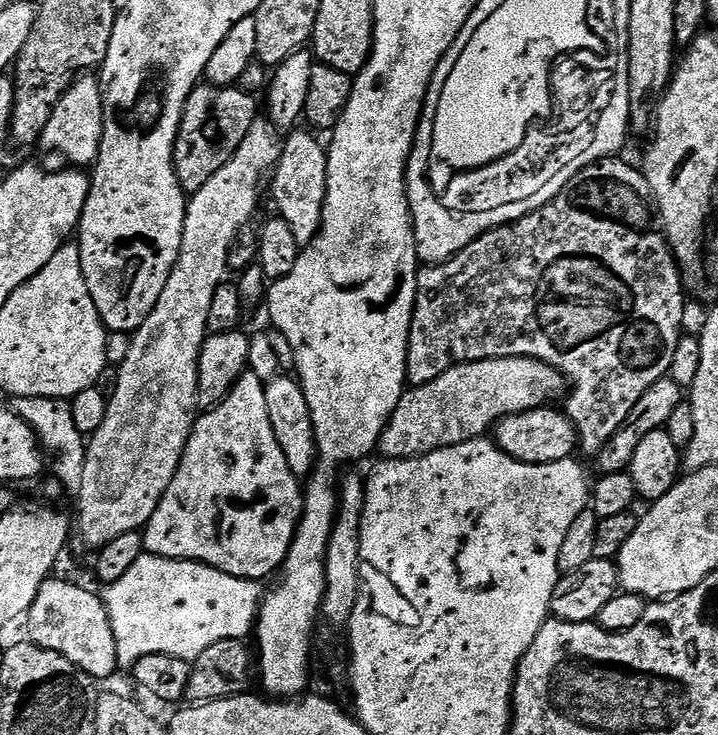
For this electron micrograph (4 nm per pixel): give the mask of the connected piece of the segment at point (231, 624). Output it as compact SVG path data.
M151 554L140 556L138 562L134 562L134 566L130 566L130 570L126 570L126 574L122 574L122 578L118 578L118 582L107 585L103 589L104 592L102 592L104 607L108 609L108 621L112 623L112 633L116 638L116 657L119 663L121 665L135 666L139 660L146 658L150 654L170 654L194 662L203 652L210 650L210 646L214 646L214 642L244 640L251 637L256 626L256 618L260 615L262 601L266 595L265 589L260 588L263 588L261 581L234 578L222 570L211 568L209 564L195 564L192 560L171 560L170 558L162 558Z

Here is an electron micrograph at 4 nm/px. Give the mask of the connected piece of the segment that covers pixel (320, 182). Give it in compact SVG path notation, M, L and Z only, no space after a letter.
M293 131L292 137L287 137L284 144L284 151L281 155L281 162L277 167L275 174L270 180L270 192L272 188L272 196L276 199L276 208L279 219L290 222L290 230L294 230L294 238L298 238L298 242L302 246L311 244L315 236L320 235L320 224L324 221L324 204L327 202L328 190L328 154L323 143L319 144L313 133Z

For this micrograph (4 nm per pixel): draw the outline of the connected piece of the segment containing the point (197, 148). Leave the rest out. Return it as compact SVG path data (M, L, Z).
M201 83L188 98L184 106L184 118L176 137L176 176L185 193L191 194L202 190L230 158L242 146L250 126L258 118L256 100L240 86L217 86Z

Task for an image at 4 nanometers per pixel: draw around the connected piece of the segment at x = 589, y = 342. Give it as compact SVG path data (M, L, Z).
M621 158L600 160L584 168L568 183L568 186L546 206L534 210L528 216L515 220L513 224L501 224L499 228L491 228L483 232L472 244L467 244L451 260L443 264L424 266L416 274L416 309L412 315L412 333L408 335L408 379L409 385L415 386L434 382L446 370L456 364L469 364L479 360L497 360L511 356L525 356L531 360L540 360L543 364L557 368L562 373L570 391L567 393L568 408L566 414L572 419L578 437L578 448L585 452L588 458L594 458L606 446L614 434L626 422L630 410L638 406L638 398L654 386L654 382L668 376L670 366L674 362L674 350L678 350L678 342L682 335L680 327L684 324L684 296L686 289L680 274L680 265L672 254L661 225L658 223L657 213L654 211L652 187L643 171L632 164L627 164Z

